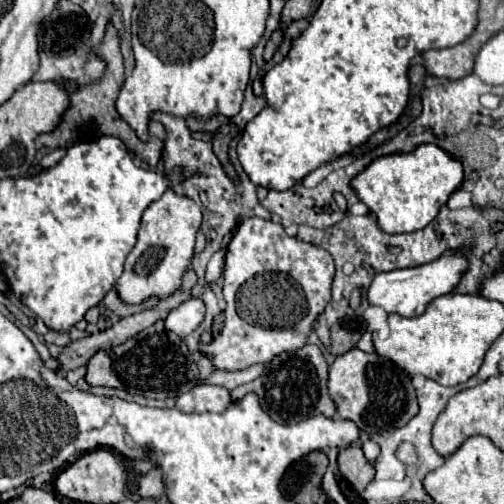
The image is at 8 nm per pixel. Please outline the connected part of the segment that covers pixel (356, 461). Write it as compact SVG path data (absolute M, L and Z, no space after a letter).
M352 444L338 454L338 468L342 476L358 490L362 492L368 482L374 478L374 468L372 464L364 458L362 448L358 444Z

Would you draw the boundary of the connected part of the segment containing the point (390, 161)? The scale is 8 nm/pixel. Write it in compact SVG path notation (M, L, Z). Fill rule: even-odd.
M420 144L412 152L386 154L372 160L350 186L368 210L376 216L378 228L386 234L416 232L428 226L446 204L450 194L462 184L462 164L434 144Z

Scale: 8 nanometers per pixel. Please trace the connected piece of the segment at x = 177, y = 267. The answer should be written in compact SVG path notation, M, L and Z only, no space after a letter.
M166 190L160 200L152 202L146 208L142 226L138 230L138 242L124 262L124 274L114 284L122 302L142 304L150 296L166 298L180 288L182 278L194 258L194 244L200 220L202 212L196 202L192 202L188 196L176 194L174 190Z

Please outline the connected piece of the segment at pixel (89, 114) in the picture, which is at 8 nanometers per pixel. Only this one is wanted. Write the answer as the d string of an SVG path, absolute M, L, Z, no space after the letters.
M108 26L104 42L96 48L96 52L108 64L106 72L104 72L104 78L100 82L96 82L96 84L82 86L80 90L70 94L70 108L66 110L66 114L62 118L62 124L50 134L40 134L40 142L42 142L42 146L54 150L54 148L66 148L72 142L82 140L82 138L88 142L88 140L96 140L100 136L116 136L128 146L128 150L132 150L138 158L142 158L144 162L148 162L154 168L158 164L160 156L162 156L162 150L164 150L166 130L164 130L164 126L160 122L156 122L156 128L150 130L150 140L142 142L136 136L136 132L116 112L116 98L118 98L118 92L120 92L122 84L124 84L124 62L122 62L122 54L120 54L120 38L118 38L118 34L116 34L116 30L112 26Z

